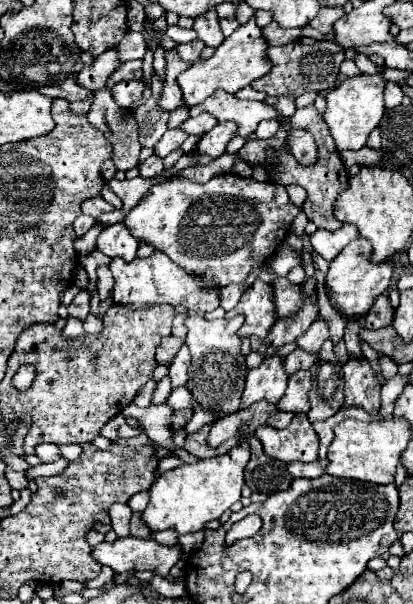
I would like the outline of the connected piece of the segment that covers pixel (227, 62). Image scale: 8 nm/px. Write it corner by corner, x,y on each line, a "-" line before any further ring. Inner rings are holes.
250,18
244,26
240,26
232,36
224,38
224,42
216,48
214,56
210,60
202,60
192,64
186,72
178,76
178,84
184,94
184,102
188,106
196,106
204,102
208,96
212,96
214,90
222,88
230,94
236,94
240,88
250,86
254,80
266,76
272,68
268,62
268,42
262,34
262,28
256,24
256,18

